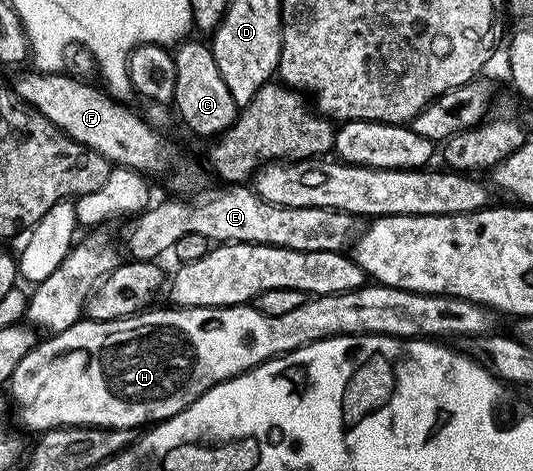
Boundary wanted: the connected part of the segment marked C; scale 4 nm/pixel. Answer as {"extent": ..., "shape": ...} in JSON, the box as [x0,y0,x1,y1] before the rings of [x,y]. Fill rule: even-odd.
{"extent":[172,40,239,140],"shape":[[[185,40],[176,47],[175,60],[175,96],[172,105],[177,106],[185,126],[193,134],[206,140],[216,139],[233,126],[239,117],[239,108],[235,100],[231,100],[231,92],[227,84],[223,84],[223,76],[219,76],[219,64],[215,64],[215,56],[208,45],[194,40]]]}

